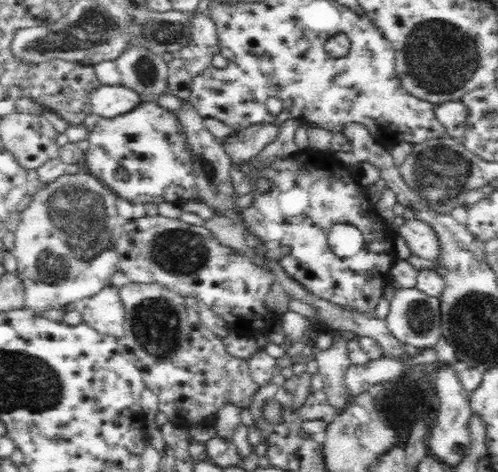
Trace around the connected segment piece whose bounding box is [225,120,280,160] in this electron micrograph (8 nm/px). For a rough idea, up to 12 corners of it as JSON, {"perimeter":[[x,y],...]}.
{"perimeter":[[252,122],[225,144],[233,160],[258,154],[279,133],[273,122]]}

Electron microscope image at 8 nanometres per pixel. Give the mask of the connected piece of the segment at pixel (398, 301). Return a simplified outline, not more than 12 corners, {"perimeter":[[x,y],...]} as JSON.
{"perimeter":[[394,289],[388,331],[404,345],[442,337],[436,297]]}

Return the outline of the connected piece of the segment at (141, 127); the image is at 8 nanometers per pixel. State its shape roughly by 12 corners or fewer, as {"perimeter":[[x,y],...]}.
{"perimeter":[[176,115],[100,118],[90,172],[131,202],[199,201]]}

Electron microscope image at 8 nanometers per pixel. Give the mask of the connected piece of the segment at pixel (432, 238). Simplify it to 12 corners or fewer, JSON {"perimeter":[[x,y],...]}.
{"perimeter":[[414,216],[396,226],[411,252],[432,261],[438,239],[430,225]]}

